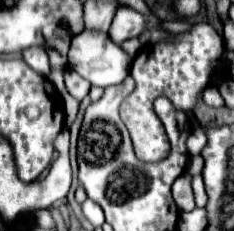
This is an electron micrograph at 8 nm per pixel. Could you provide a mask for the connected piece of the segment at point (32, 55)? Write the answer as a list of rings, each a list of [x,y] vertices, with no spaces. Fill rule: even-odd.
[[[28,48],[28,50],[24,52],[24,62],[26,62],[34,72],[38,72],[40,76],[48,76],[48,74],[50,74],[48,56],[46,56],[46,52],[42,52],[40,48]]]

